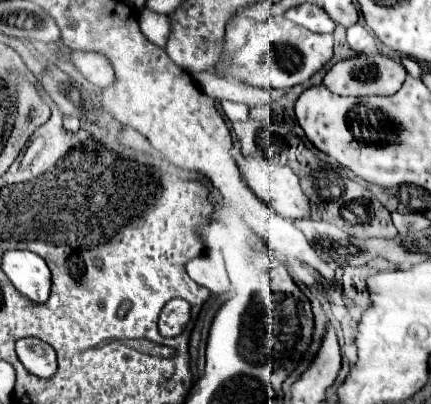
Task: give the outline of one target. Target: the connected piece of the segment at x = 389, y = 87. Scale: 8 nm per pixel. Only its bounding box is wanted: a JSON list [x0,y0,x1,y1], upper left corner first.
[323,54,405,96]

